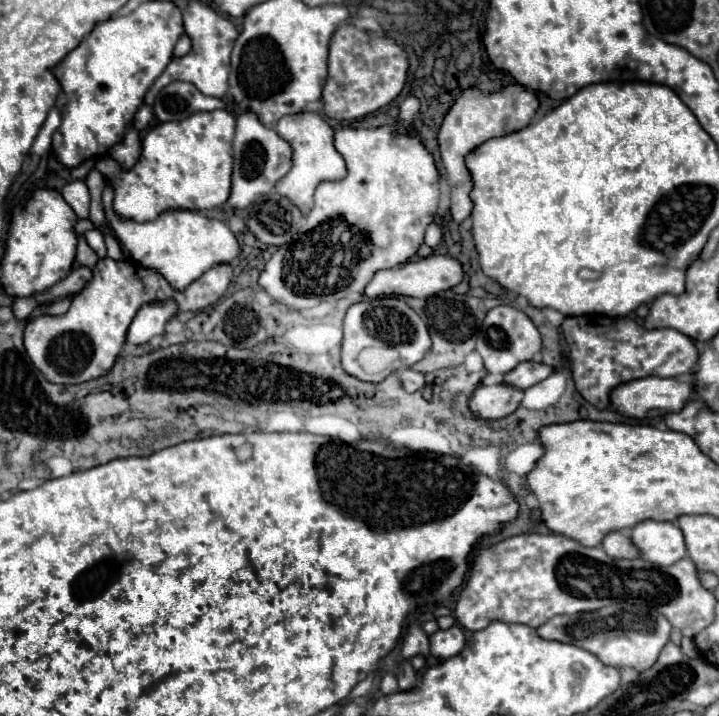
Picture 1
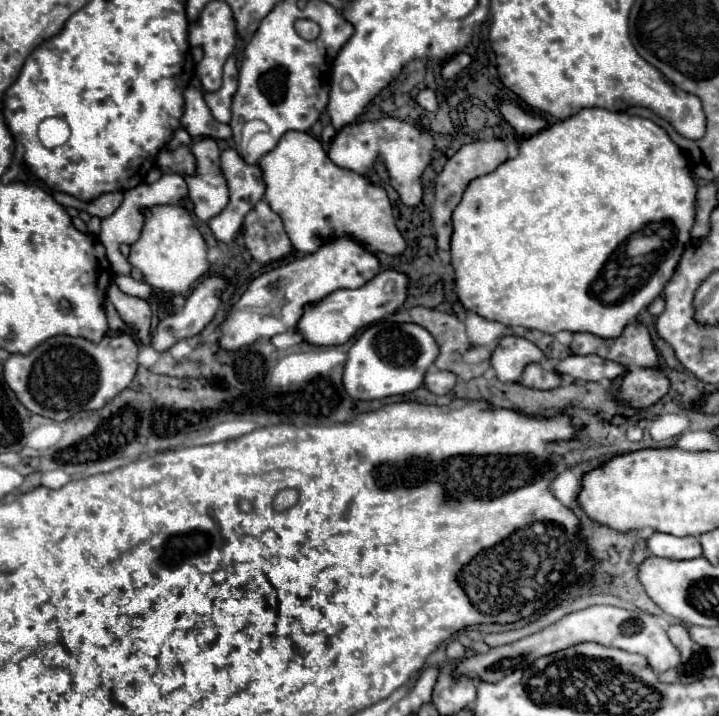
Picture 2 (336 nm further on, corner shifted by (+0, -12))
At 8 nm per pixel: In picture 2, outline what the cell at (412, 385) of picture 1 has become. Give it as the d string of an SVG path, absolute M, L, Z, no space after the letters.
M430 370L424 376L424 386L432 392L432 394L448 394L456 384L456 376L452 372L442 372L442 370Z

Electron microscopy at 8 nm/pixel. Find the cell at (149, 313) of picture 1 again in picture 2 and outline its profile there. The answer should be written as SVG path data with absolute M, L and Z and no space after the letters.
M220 276L204 278L194 288L194 292L190 292L184 308L180 312L174 312L174 316L164 318L156 326L150 346L158 352L164 352L178 340L196 336L214 318L220 306L222 288L224 288L224 280Z

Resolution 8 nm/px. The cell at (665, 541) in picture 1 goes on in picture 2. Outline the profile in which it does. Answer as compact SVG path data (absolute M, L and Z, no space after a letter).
M652 534L646 540L646 546L650 554L660 556L660 558L670 558L670 560L690 560L702 556L702 546L698 544L696 536L670 536L670 534Z

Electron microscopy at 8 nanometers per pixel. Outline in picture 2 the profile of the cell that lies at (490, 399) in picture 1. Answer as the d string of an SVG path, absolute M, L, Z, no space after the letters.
M528 364L522 374L522 386L534 388L534 390L552 390L560 386L562 376L558 376L554 370L544 370L538 364Z

